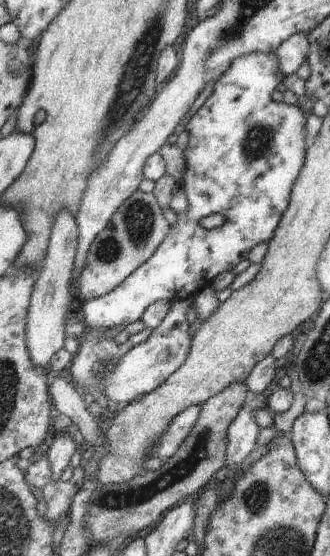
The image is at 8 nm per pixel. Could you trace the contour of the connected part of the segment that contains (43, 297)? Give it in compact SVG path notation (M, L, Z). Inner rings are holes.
M63 210L57 215L52 226L49 246L42 267L36 271L35 282L29 299L26 316L27 348L32 363L37 368L49 371L52 356L64 348L66 313L76 305L70 294L70 284L75 269L78 226L75 217Z

